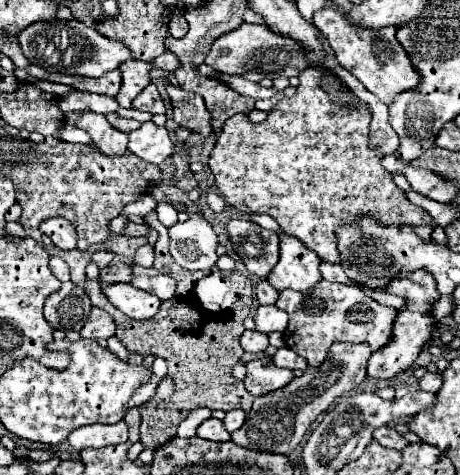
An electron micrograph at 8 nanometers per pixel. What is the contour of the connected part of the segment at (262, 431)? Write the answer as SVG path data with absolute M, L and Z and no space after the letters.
M345 343L333 345L331 357L327 357L325 363L319 369L315 369L315 373L305 373L303 377L291 379L285 387L277 391L255 397L251 407L251 419L247 415L243 427L231 433L231 441L255 451L269 453L293 451L303 441L305 433L309 431L317 415L327 411L337 397L355 389L365 379L369 357L371 357L369 345L345 345Z

